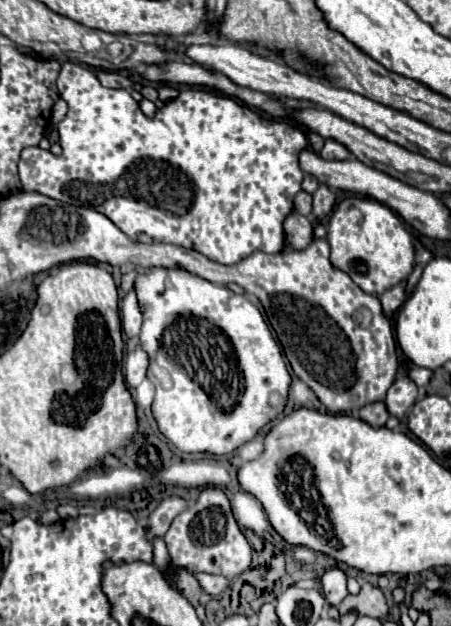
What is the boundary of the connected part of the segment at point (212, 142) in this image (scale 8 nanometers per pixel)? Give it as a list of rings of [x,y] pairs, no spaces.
[[[66,61],[62,65],[62,71],[58,75],[58,93],[60,97],[68,103],[68,113],[60,121],[60,145],[62,145],[62,155],[52,155],[46,149],[40,147],[26,147],[20,153],[18,161],[18,175],[22,183],[22,191],[36,191],[46,197],[52,197],[56,201],[80,205],[80,207],[90,207],[102,215],[106,215],[126,237],[138,243],[172,243],[172,245],[182,245],[188,249],[194,249],[202,255],[206,255],[212,261],[224,263],[224,265],[234,265],[248,257],[252,251],[264,251],[264,253],[280,253],[284,247],[284,229],[282,221],[286,213],[292,211],[292,199],[300,191],[302,183],[302,169],[298,167],[298,153],[306,149],[306,137],[300,129],[296,129],[292,123],[286,121],[272,121],[272,119],[262,119],[256,111],[252,111],[246,105],[240,105],[232,97],[224,95],[214,95],[210,91],[202,89],[182,89],[176,99],[164,103],[164,107],[158,107],[154,117],[146,117],[138,103],[126,93],[124,89],[108,89],[102,87],[96,75],[88,67],[80,67],[78,63]]]

